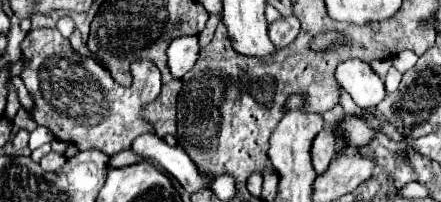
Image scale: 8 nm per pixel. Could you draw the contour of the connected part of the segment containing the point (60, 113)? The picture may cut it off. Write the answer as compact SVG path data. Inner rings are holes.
M32 29L20 43L24 69L20 79L34 99L30 119L36 125L48 127L54 139L76 143L84 149L98 149L106 155L130 149L132 141L142 133L152 133L150 123L140 117L142 107L156 99L162 87L160 69L152 61L134 61L134 83L120 87L108 69L98 65L94 59L78 55L68 39L56 29Z

